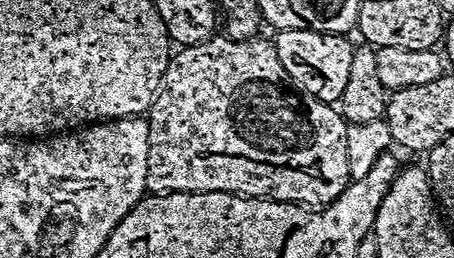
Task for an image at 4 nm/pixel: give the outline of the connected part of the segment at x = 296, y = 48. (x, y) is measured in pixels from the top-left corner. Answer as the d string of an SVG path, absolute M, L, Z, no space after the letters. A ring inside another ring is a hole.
M282 29L275 36L278 59L282 59L282 67L286 67L293 86L311 93L320 101L339 102L346 91L346 83L350 83L354 45L348 42L349 38L338 33L319 33L309 29Z

